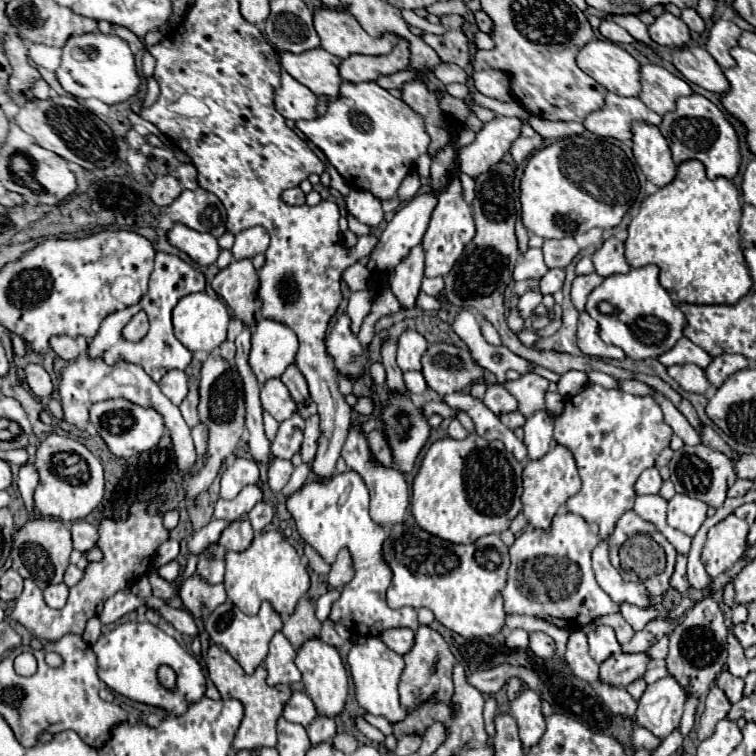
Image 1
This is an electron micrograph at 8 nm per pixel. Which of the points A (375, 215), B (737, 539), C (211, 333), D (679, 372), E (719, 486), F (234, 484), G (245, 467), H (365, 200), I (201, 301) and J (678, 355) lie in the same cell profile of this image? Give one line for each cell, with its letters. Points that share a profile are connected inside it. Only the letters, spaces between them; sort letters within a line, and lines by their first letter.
A H
B
C I
D
E
F G
J

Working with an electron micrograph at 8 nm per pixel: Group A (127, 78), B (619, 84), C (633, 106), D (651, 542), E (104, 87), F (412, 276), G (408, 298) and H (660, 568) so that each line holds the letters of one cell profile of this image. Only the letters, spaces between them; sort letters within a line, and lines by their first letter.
A E
B
C
D H
F G

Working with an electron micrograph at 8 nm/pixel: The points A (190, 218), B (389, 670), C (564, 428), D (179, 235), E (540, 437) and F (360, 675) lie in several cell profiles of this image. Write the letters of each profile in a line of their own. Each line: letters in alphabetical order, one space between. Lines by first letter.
A
B F
C
D
E

